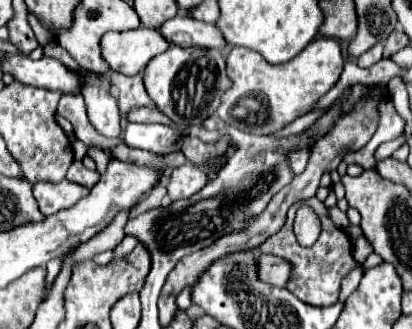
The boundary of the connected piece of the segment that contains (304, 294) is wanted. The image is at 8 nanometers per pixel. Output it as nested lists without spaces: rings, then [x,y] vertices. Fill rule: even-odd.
[[[313,196],[313,198],[309,198],[307,202],[297,202],[297,204],[293,204],[293,206],[289,208],[287,222],[283,224],[283,228],[281,228],[277,234],[273,234],[271,238],[267,238],[267,242],[261,246],[261,252],[263,252],[263,254],[279,256],[279,258],[283,258],[283,260],[287,260],[287,262],[291,264],[291,276],[289,276],[289,280],[287,280],[287,284],[285,284],[285,288],[287,288],[291,294],[295,294],[299,300],[303,300],[305,304],[311,304],[311,306],[331,306],[331,304],[335,304],[337,298],[339,298],[339,286],[341,286],[343,276],[345,276],[351,268],[357,266],[357,262],[355,262],[353,254],[351,254],[351,248],[353,248],[353,246],[351,246],[351,238],[347,236],[347,232],[341,230],[341,228],[337,228],[337,226],[333,224],[333,220],[329,218],[327,208],[323,206],[323,202],[321,202],[317,196]],[[303,204],[305,204],[305,206],[311,206],[311,208],[319,214],[321,226],[323,226],[319,240],[317,240],[315,246],[311,246],[311,248],[301,248],[299,242],[295,240],[295,234],[293,234],[295,212],[297,212],[297,208],[303,206]]]

